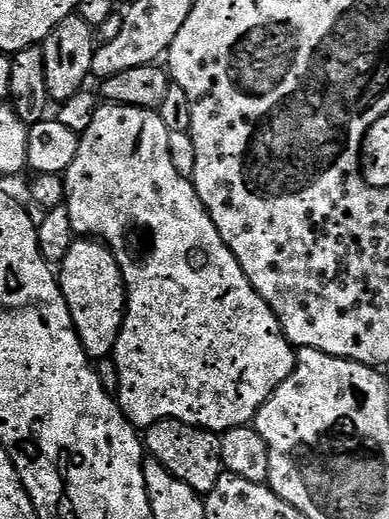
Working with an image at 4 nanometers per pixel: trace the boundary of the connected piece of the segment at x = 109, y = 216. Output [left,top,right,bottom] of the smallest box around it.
[64,104,296,435]

